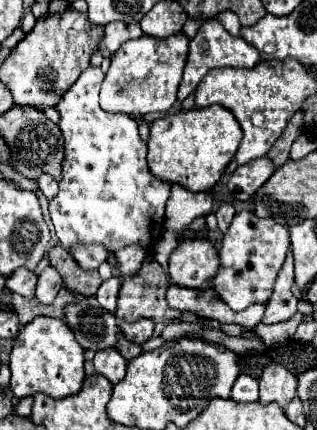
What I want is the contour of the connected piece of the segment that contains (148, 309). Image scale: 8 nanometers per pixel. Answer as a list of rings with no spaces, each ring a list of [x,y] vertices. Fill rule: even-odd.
[[[152,259],[144,261],[136,275],[122,279],[122,287],[120,287],[120,295],[118,295],[118,309],[114,315],[122,321],[138,321],[138,319],[146,317],[146,319],[152,319],[154,323],[179,319],[182,322],[199,324],[201,319],[197,315],[168,307],[168,303],[166,303],[168,285],[170,285],[170,279],[166,277],[160,263],[156,263]]]

